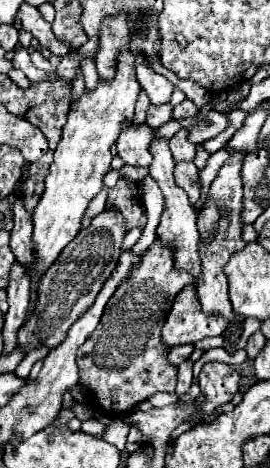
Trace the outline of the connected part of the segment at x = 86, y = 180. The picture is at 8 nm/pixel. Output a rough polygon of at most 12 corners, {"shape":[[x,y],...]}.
{"shape":[[157,17],[131,33],[113,81],[75,103],[33,211],[41,277],[79,233],[133,119],[135,53],[198,108],[211,93],[159,63]]}

